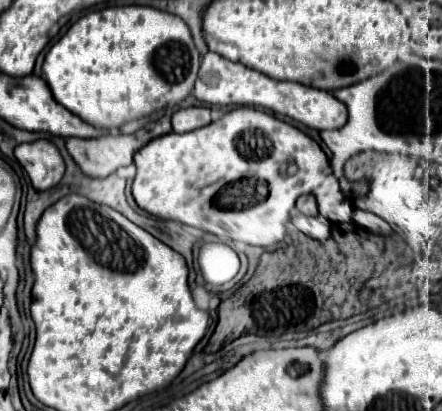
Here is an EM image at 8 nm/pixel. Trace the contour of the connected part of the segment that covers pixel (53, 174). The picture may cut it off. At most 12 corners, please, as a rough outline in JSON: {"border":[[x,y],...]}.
{"border":[[48,139],[18,145],[34,189],[54,187],[64,159]]}

